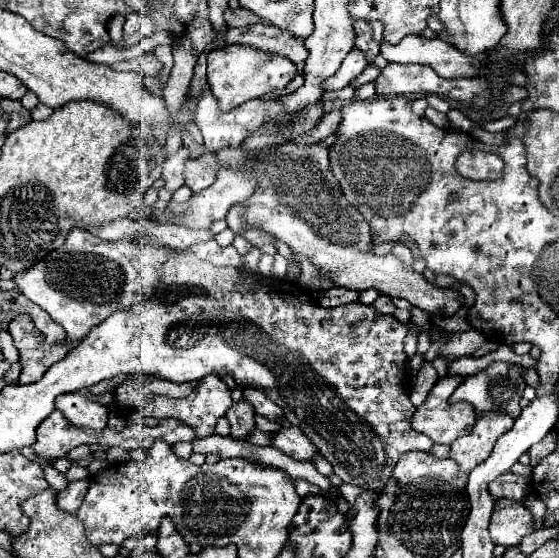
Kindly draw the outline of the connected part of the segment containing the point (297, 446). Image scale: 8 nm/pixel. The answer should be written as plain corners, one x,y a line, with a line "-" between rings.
298,426
282,428
280,432
276,432
272,446
282,450
284,454
288,454
290,458
304,460
304,462
314,462
314,456
318,454
318,448

